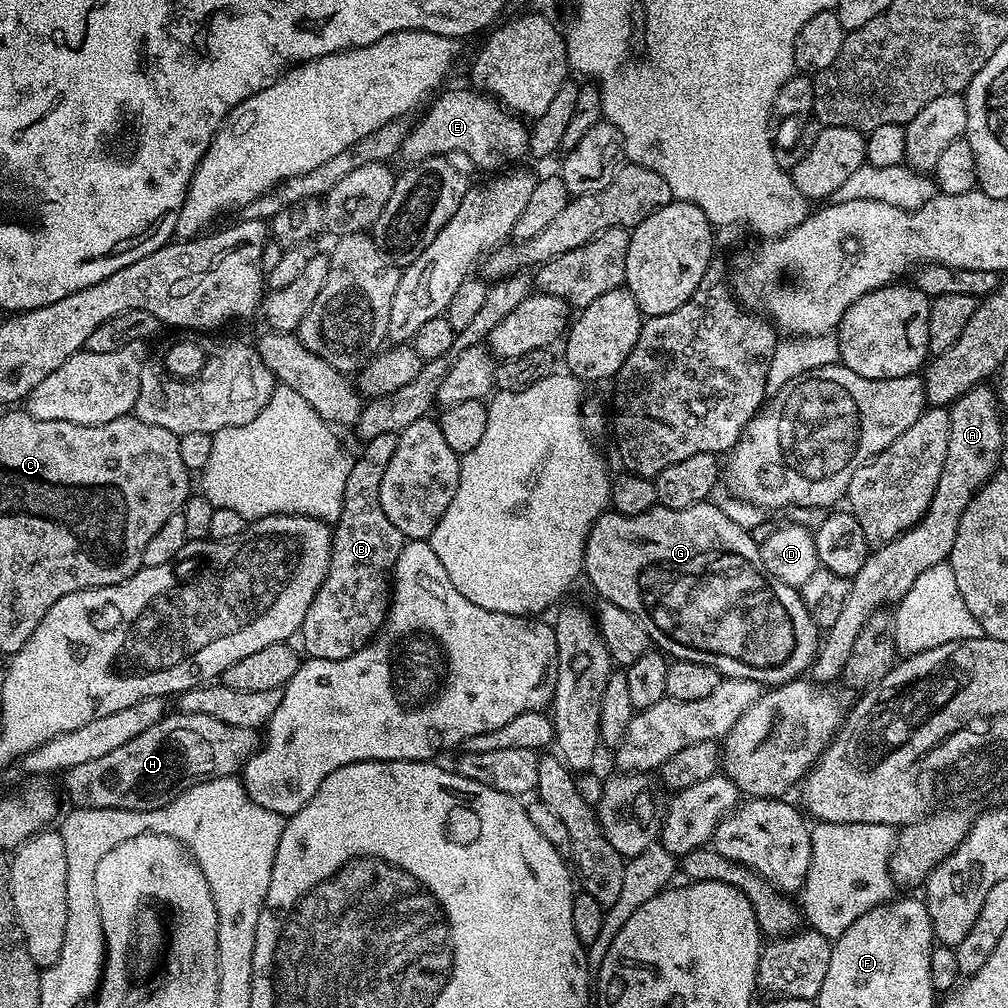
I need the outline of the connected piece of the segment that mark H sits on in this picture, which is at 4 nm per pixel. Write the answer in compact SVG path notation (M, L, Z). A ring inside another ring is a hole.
M173 712L173 716L166 714L150 730L142 730L138 738L130 738L130 742L110 750L110 754L63 773L69 805L131 812L158 810L201 780L236 776L258 747L255 731L218 722L210 714Z

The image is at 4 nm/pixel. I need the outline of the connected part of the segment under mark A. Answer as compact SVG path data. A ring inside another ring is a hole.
M987 383L978 384L976 387L971 388L966 394L962 394L951 406L948 408L948 413L950 414L950 442L946 442L946 462L942 462L942 478L938 478L938 486L934 490L934 498L930 502L928 507L928 513L924 515L921 520L909 532L902 533L898 539L891 541L889 544L877 547L866 558L866 562L862 566L862 570L858 575L851 577L850 583L848 585L848 593L846 594L846 606L842 606L842 611L840 617L834 622L834 626L830 626L823 633L822 639L816 649L816 659L813 660L810 669L810 676L815 683L821 686L832 686L835 685L835 680L839 681L844 675L844 667L846 662L849 661L851 656L851 650L853 649L854 640L858 638L859 631L866 626L867 619L870 618L872 612L876 612L880 609L887 609L889 606L895 606L899 604L900 599L906 594L906 590L910 590L910 586L914 586L914 578L919 578L919 576L925 572L925 570L930 570L930 566L938 566L939 564L945 563L947 561L948 555L952 552L952 547L954 546L954 536L958 534L958 524L962 522L962 514L966 510L966 506L970 506L970 502L975 498L976 491L980 489L986 482L992 477L996 471L1001 467L1000 463L1000 451L1002 450L1002 442L1006 438L1006 432L1004 432L1004 424L1000 421L1000 411L1002 411L1002 405L998 399L998 392L995 387L988 388Z

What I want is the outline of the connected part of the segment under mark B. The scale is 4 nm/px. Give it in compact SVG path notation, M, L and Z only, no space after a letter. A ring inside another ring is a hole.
M378 434L378 438L363 445L360 457L351 461L346 478L346 490L342 494L342 514L335 520L332 528L332 553L326 578L322 586L318 586L314 602L310 602L310 610L306 610L306 618L300 627L300 633L306 636L306 653L313 660L350 658L350 654L362 650L371 642L388 617L390 577L406 539L386 518L379 502L379 487L382 483L382 474L385 473L391 455L394 454L397 437L397 434Z

